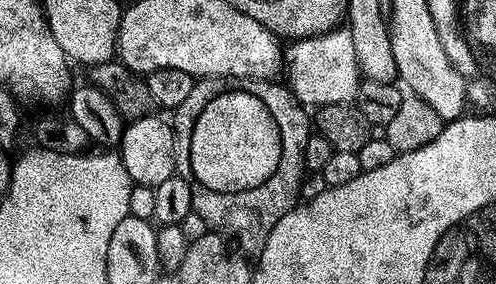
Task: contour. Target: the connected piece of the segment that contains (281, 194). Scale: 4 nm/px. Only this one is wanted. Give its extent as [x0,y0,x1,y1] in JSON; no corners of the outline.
[172,76,312,258]

